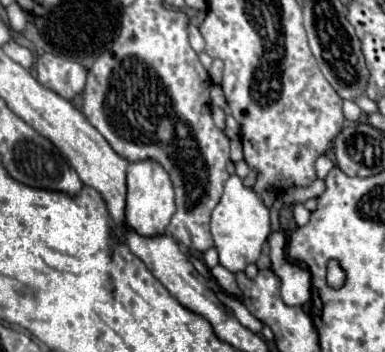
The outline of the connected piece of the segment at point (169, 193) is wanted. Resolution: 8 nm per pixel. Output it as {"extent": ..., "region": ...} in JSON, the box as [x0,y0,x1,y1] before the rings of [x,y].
{"extent":[126,159,174,237],"region":[[[154,159],[136,161],[128,165],[128,197],[126,197],[126,223],[140,235],[152,237],[166,231],[174,215],[174,189],[168,171]]]}

